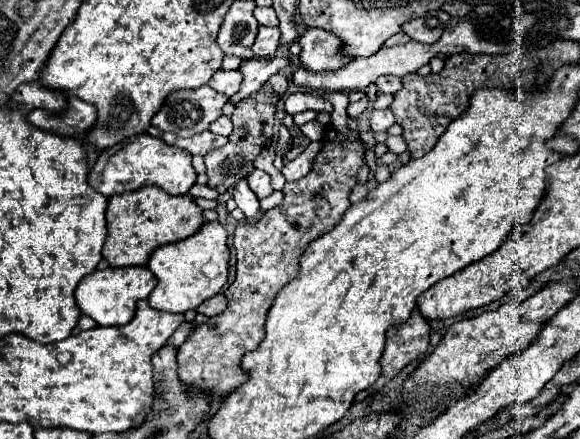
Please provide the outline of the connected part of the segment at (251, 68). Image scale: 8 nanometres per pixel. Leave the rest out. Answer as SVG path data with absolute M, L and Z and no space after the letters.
M253 58L253 60L243 62L239 66L239 72L243 72L241 88L237 94L233 94L229 98L229 102L239 104L241 100L245 100L253 92L257 92L269 80L269 76L273 76L275 72L281 72L289 66L291 66L291 62L287 58Z

